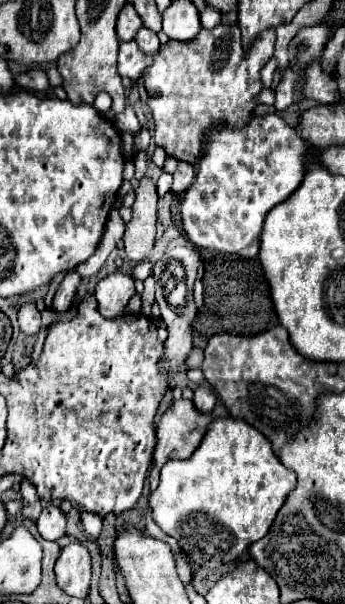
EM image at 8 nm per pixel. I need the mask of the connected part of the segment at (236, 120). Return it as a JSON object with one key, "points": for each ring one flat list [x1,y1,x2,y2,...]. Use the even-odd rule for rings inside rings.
{"points":[[218,24,214,30,202,28,195,39,188,42,174,42,169,39,166,44,154,55,144,54,138,44,132,42,120,42,118,52,118,72,120,76,138,80,144,76,144,88,148,92,148,108,154,118,154,144,164,148,166,156,174,160,184,160,190,164,196,164,202,152,202,140,206,134,216,126,230,126,230,128,242,128,246,120,250,120,254,108,258,106,256,98,262,92,262,78,260,70,274,54,274,42,276,42,276,30,268,28,250,44,250,50,242,50,240,42,240,28,234,24]]}

